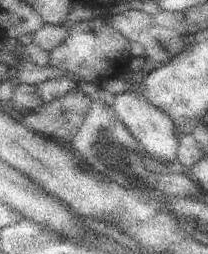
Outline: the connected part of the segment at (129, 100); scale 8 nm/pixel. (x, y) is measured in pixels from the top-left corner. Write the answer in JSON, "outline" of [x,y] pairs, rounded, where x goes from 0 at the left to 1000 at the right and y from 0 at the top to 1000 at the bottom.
{"outline":[[[673,346],[558,370],[538,421],[707,610],[731,610],[769,638],[803,638],[803,650],[851,626],[865,539],[827,465],[721,406]]]}

